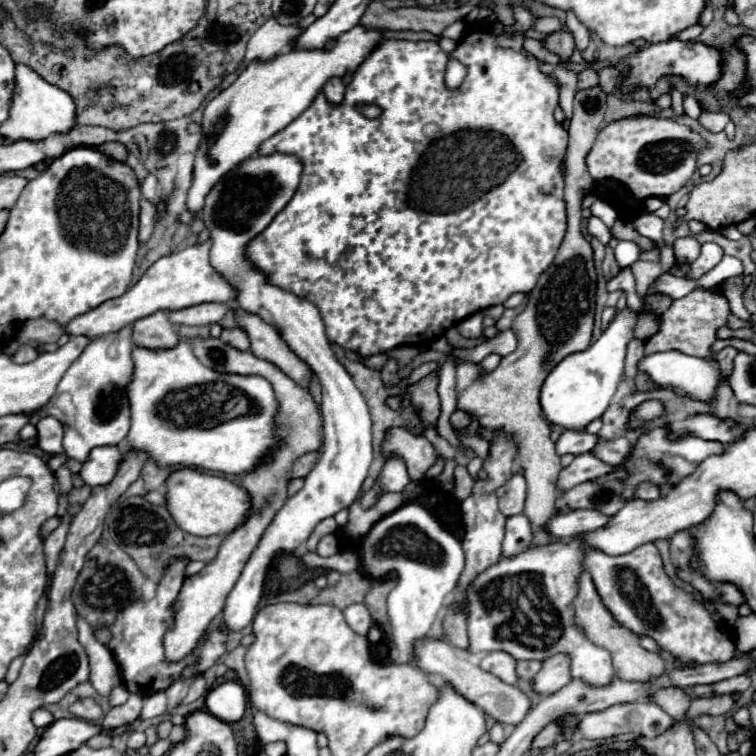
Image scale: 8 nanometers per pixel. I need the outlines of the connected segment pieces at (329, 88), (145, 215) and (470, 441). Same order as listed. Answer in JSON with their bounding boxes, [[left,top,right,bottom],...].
[[323,77,345,103],[139,199,155,243],[456,431,490,460]]

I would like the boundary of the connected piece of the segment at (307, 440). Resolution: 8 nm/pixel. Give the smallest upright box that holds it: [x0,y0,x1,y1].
[163,337,323,663]

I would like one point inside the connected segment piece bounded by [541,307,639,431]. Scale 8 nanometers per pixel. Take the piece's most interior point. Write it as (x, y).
(578, 390)

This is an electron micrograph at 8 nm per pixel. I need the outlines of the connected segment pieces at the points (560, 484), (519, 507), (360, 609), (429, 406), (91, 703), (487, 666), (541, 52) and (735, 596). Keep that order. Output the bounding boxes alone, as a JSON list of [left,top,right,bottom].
[[557,453,611,491],[499,475,525,517],[343,603,373,635],[405,373,439,427],[71,697,103,723],[481,653,517,683],[524,38,562,65],[721,583,745,605]]

